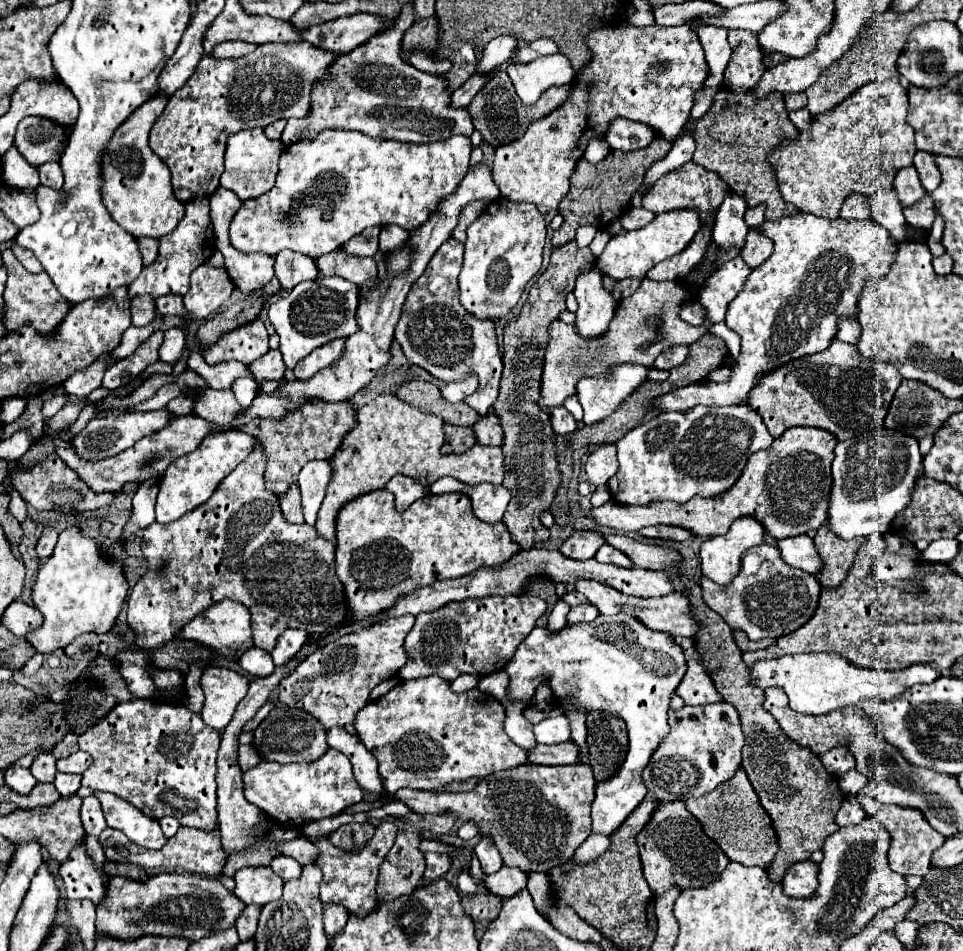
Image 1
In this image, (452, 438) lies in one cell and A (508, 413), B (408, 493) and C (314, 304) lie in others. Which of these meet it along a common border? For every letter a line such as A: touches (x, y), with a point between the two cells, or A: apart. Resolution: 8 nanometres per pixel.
A: apart
B: apart
C: apart

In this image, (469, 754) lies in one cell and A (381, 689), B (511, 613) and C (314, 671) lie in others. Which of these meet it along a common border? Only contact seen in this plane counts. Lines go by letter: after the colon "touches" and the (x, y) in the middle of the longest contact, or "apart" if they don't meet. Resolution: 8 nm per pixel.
A: touches (386, 692)
B: touches (427, 676)
C: touches (355, 715)

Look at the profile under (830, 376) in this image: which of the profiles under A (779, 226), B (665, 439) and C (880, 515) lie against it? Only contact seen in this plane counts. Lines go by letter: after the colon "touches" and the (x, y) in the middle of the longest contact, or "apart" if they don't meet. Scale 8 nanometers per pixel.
A: touches (785, 365)
B: touches (762, 419)
C: touches (862, 436)

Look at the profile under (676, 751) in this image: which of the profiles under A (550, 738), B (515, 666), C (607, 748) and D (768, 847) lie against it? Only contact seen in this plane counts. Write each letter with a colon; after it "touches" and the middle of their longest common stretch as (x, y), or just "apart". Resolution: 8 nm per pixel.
A: apart
B: touches (653, 753)
C: apart
D: touches (714, 788)

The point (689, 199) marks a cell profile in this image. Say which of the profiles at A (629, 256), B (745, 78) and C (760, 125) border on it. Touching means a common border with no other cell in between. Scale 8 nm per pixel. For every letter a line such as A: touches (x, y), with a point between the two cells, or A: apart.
A: touches (684, 208)
B: apart
C: touches (713, 172)

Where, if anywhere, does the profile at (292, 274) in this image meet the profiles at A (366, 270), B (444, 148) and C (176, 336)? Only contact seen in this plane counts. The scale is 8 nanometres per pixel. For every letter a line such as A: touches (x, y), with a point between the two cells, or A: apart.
A: touches (316, 267)
B: touches (295, 251)
C: apart

